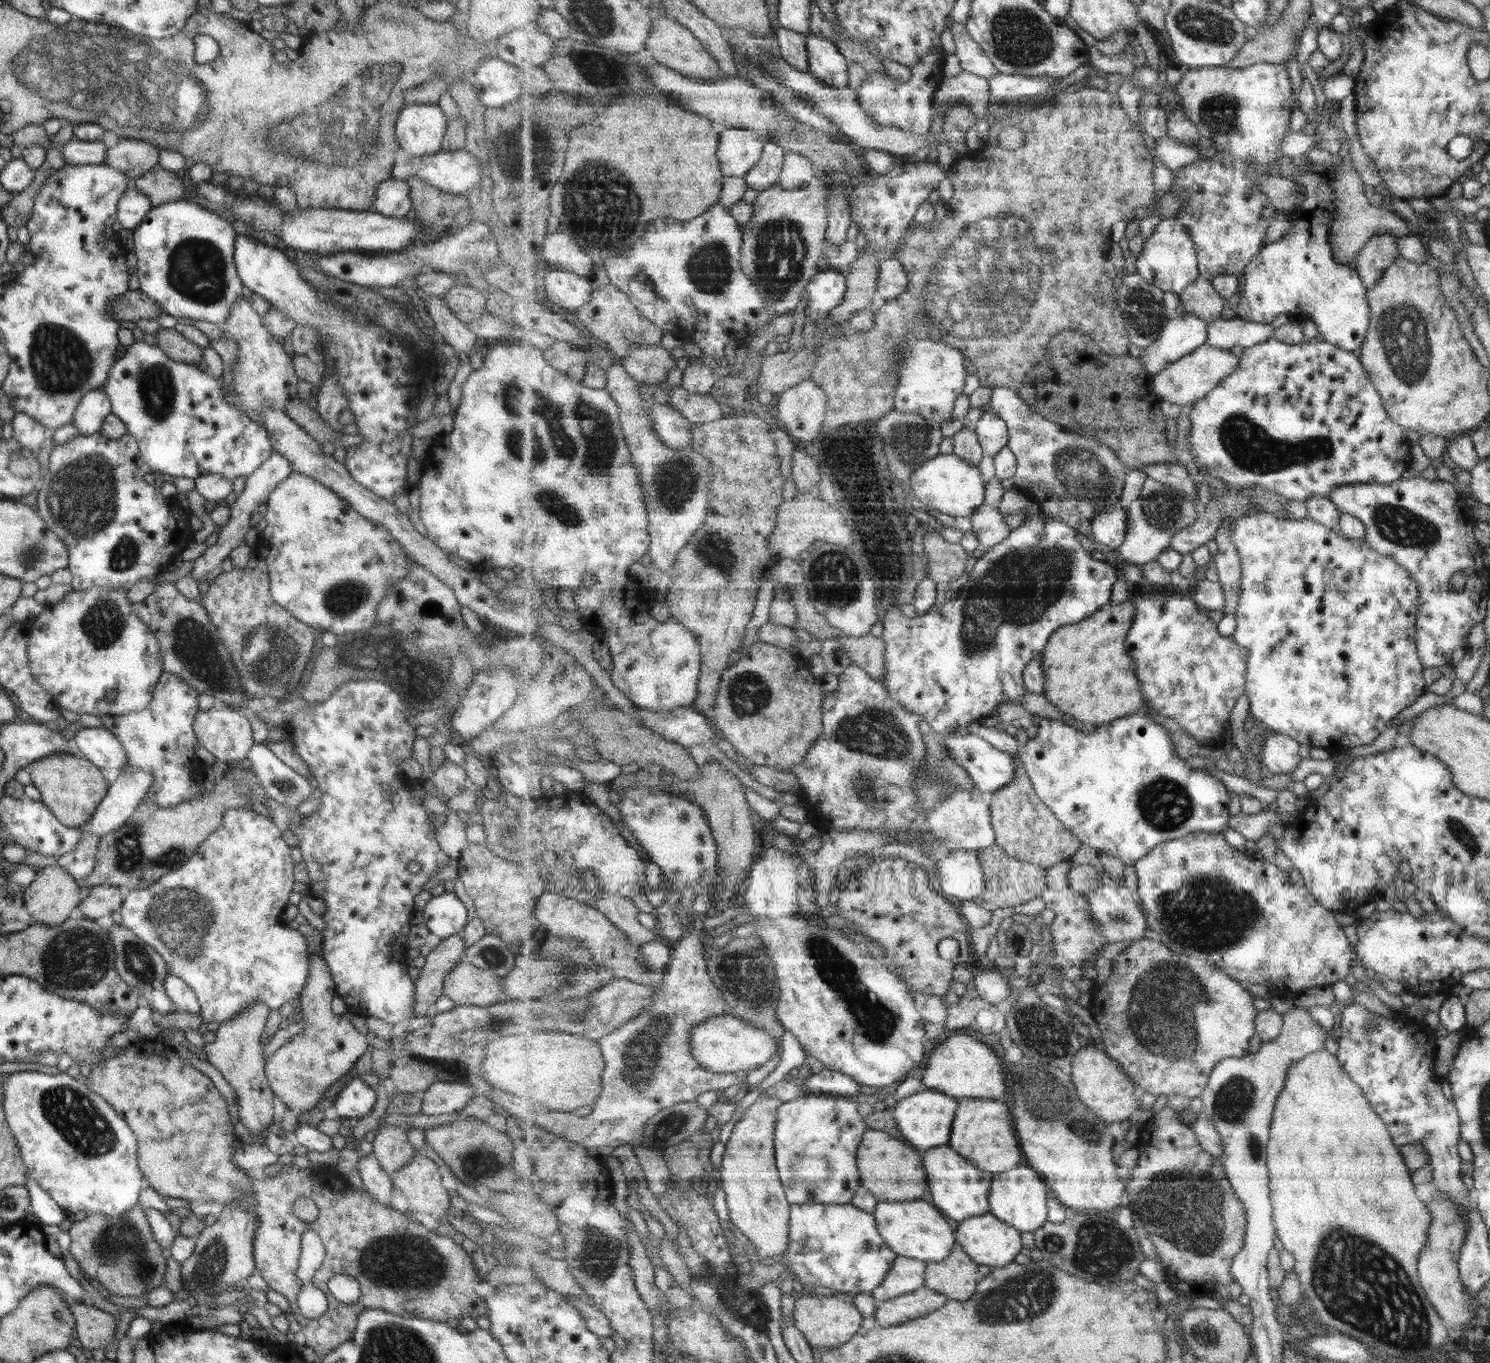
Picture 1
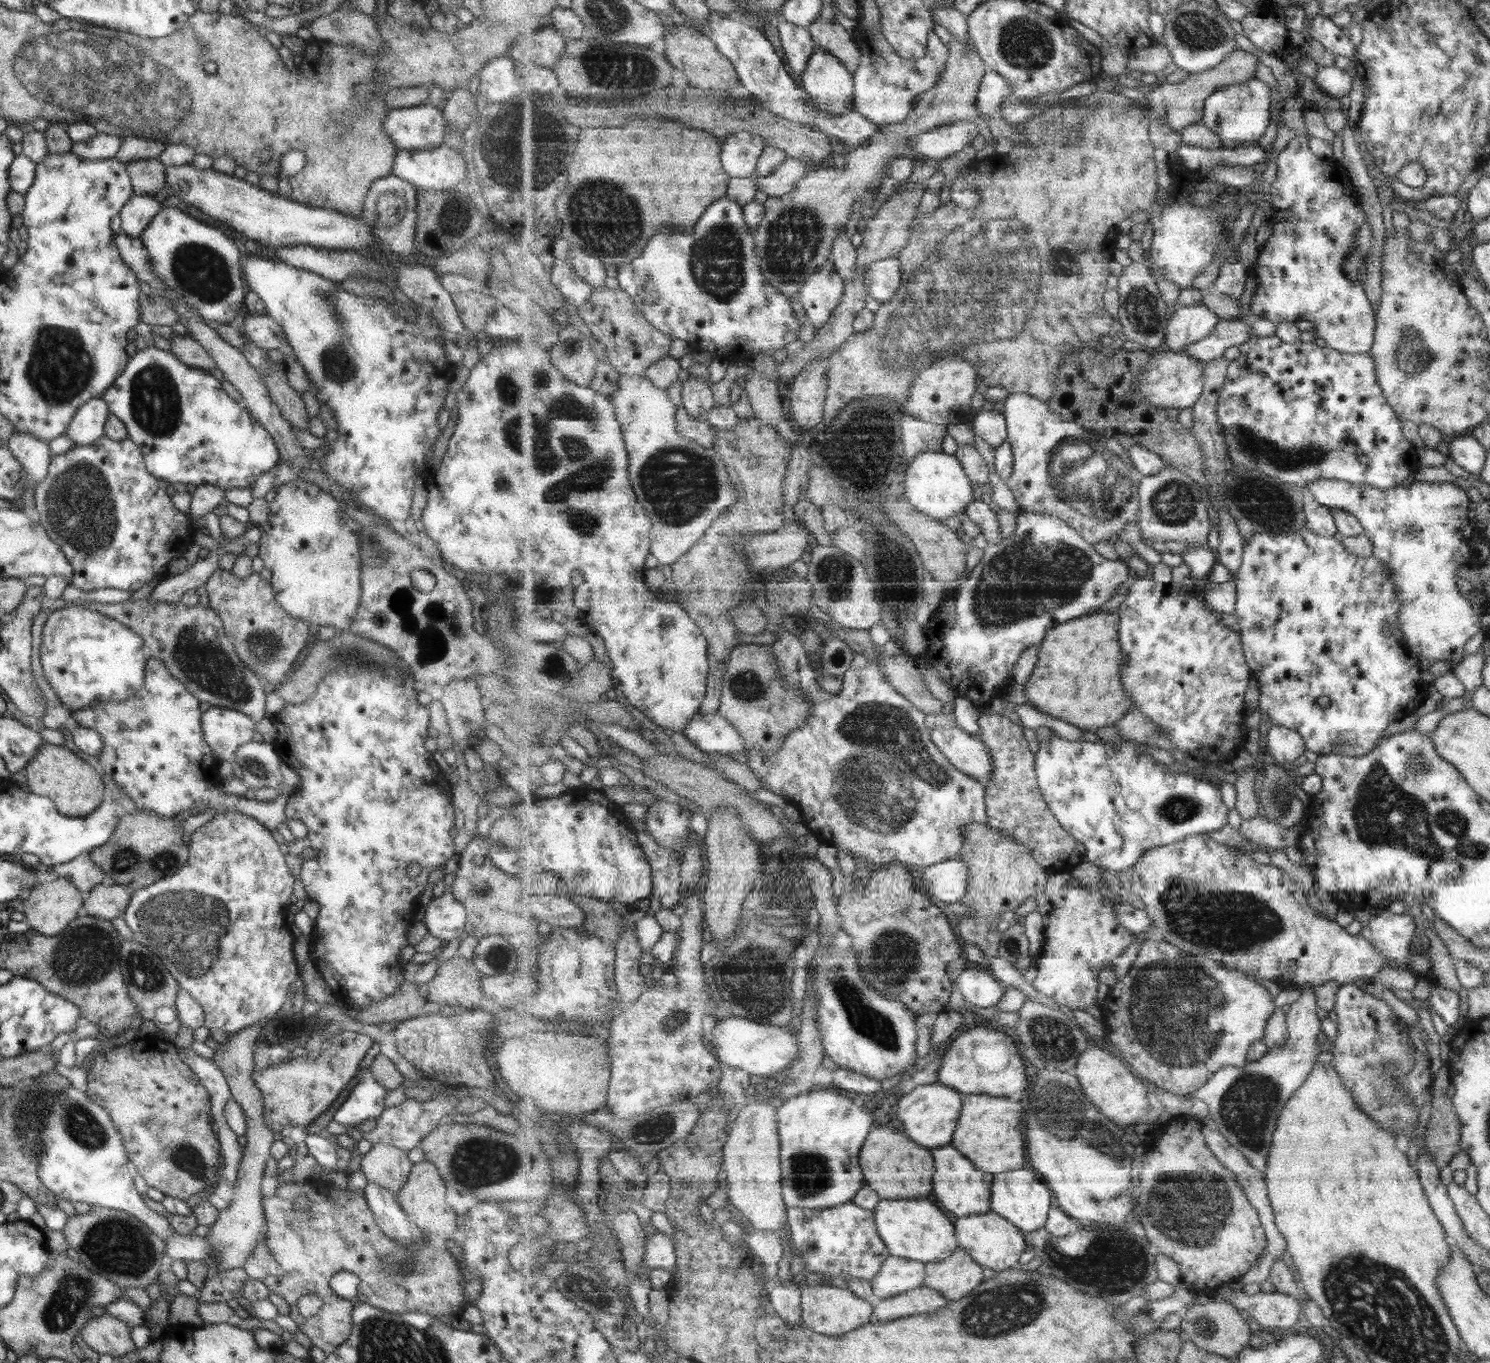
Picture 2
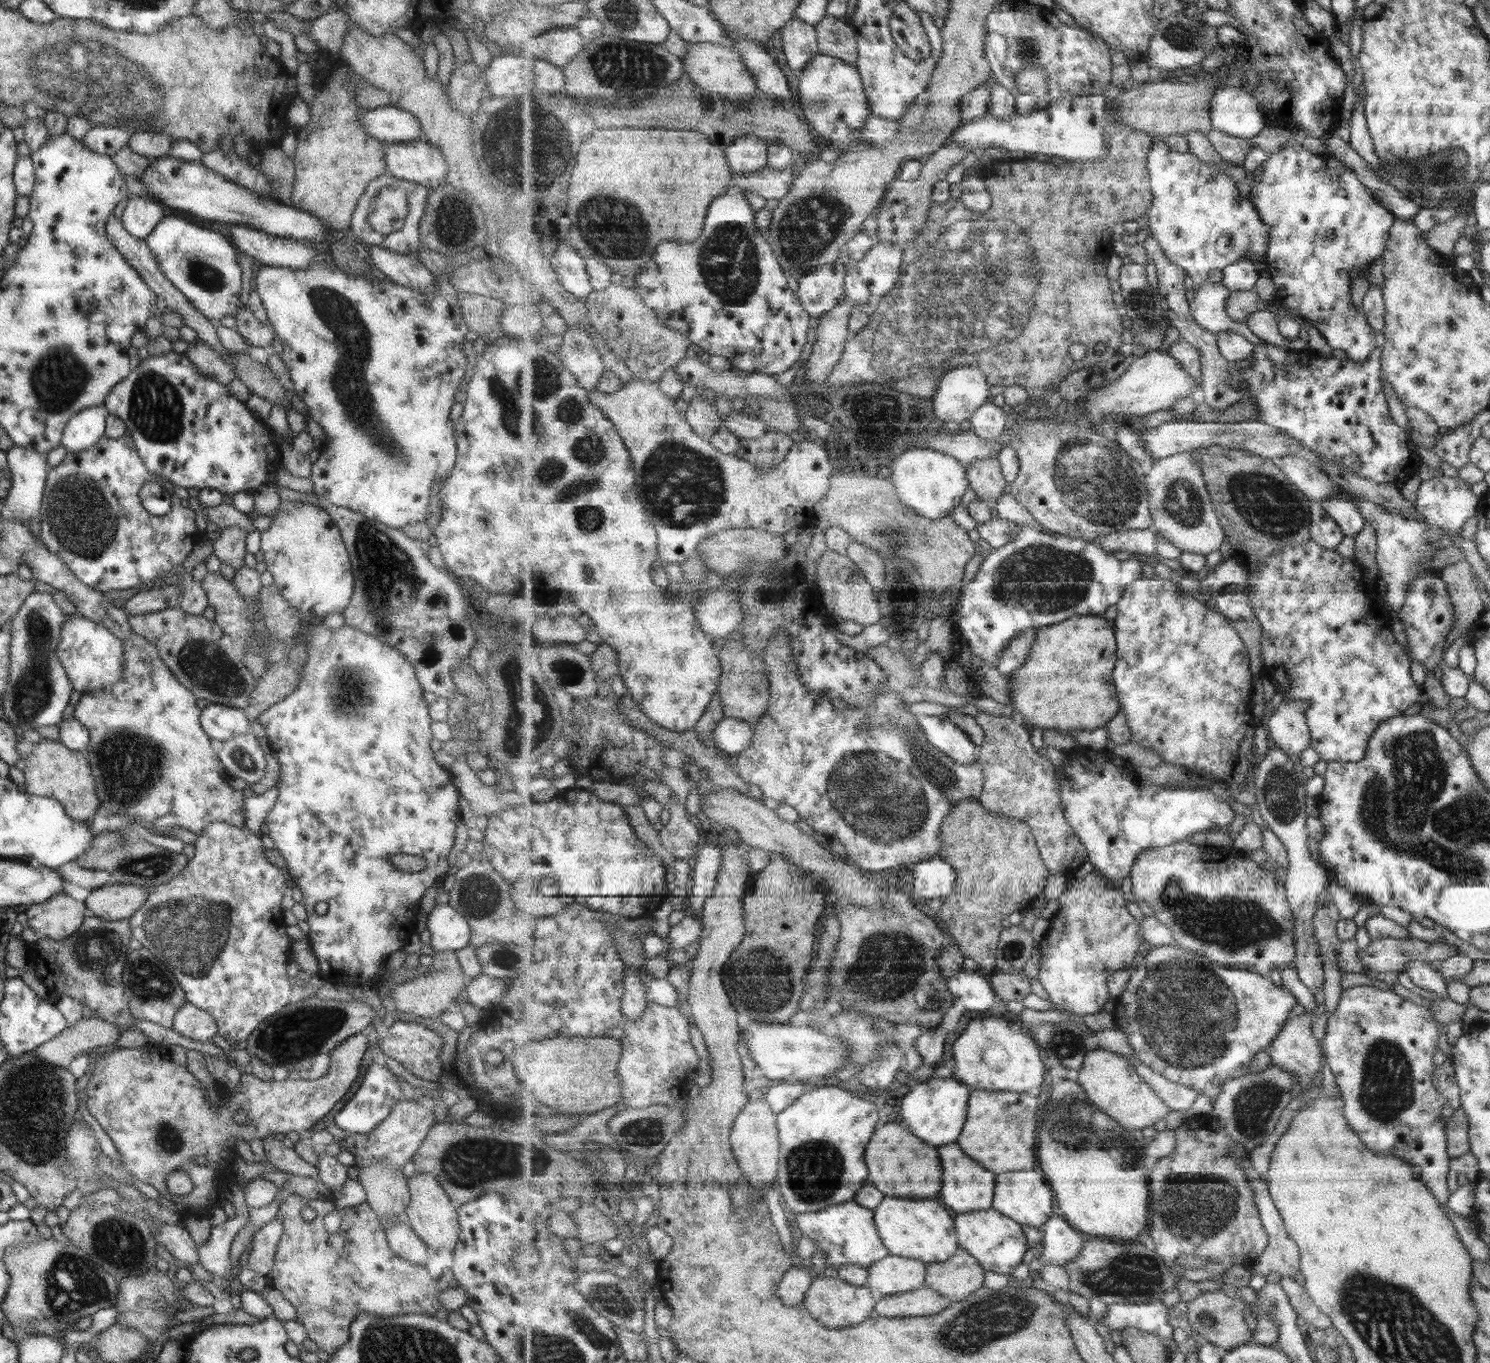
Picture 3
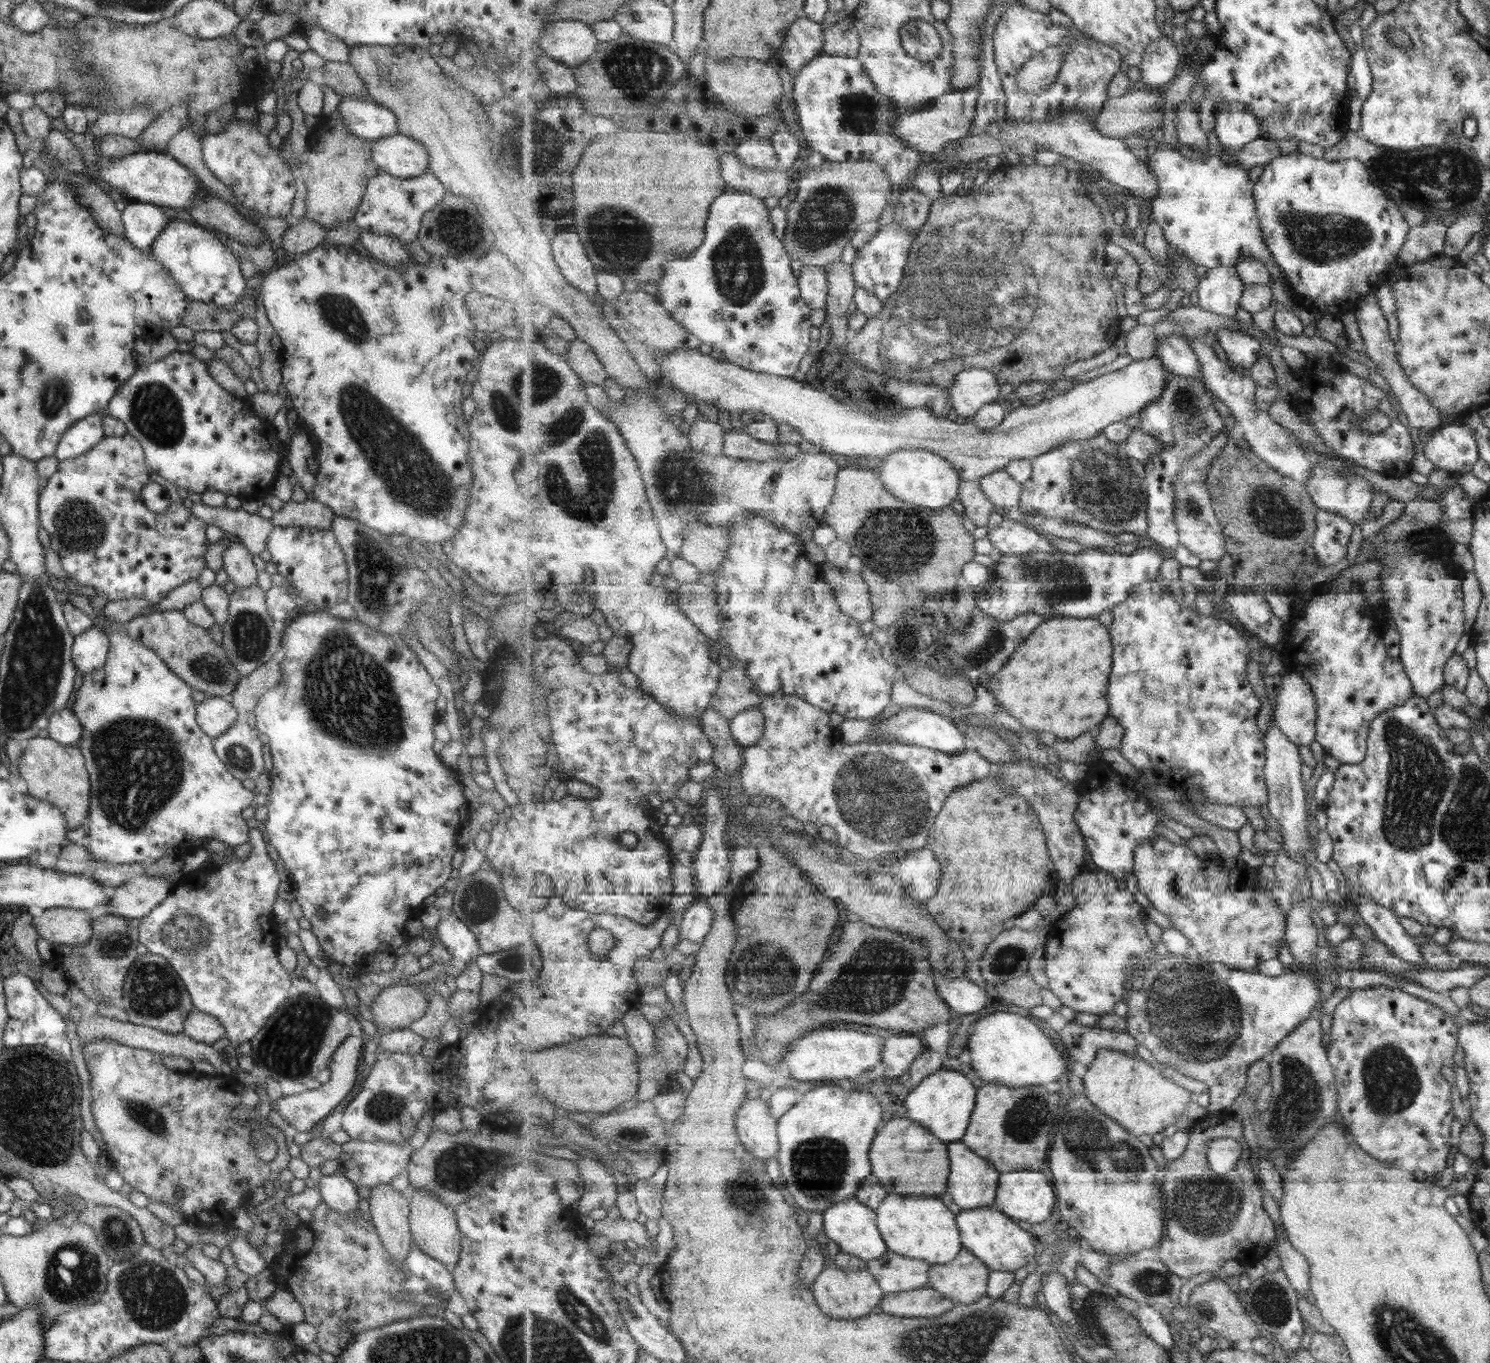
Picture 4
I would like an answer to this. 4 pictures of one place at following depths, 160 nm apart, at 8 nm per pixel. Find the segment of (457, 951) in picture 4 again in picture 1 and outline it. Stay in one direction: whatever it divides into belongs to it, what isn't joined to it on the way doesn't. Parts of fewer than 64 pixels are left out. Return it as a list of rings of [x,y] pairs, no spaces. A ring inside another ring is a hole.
[[[451,892],[433,896],[421,913],[428,932],[440,939],[461,933],[467,922],[465,906]]]

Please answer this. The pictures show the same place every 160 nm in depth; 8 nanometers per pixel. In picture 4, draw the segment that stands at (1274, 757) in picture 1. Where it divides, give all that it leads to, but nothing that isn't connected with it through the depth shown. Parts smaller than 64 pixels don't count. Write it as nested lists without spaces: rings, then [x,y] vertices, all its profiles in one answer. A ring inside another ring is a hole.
[[[1283,671],[1282,686],[1278,694],[1278,706],[1274,722],[1291,742],[1313,744],[1316,738],[1316,699],[1313,689],[1297,671]]]

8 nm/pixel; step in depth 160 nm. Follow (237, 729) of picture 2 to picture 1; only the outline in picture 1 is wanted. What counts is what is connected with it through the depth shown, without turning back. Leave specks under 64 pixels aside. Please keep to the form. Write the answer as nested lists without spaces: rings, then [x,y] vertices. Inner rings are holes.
[[[217,706],[206,711],[197,711],[192,722],[192,731],[199,746],[211,753],[215,759],[231,766],[246,758],[247,752],[254,745],[251,739],[249,720],[229,706]]]

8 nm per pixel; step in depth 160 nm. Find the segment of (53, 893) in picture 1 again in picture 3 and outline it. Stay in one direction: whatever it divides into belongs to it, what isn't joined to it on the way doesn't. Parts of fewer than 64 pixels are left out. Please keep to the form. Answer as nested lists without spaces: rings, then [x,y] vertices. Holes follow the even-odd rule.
[[[63,891],[47,897],[45,902],[31,904],[24,911],[27,926],[37,935],[59,940],[70,935],[83,920],[84,902],[73,900]]]

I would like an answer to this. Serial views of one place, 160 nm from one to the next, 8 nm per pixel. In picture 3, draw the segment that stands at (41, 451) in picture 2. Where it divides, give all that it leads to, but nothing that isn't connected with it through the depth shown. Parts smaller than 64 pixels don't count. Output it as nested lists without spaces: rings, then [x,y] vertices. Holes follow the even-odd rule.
[[[13,445],[6,450],[6,459],[11,471],[12,483],[5,504],[13,512],[15,521],[29,524],[29,519],[38,516],[46,474],[46,455],[32,448]]]

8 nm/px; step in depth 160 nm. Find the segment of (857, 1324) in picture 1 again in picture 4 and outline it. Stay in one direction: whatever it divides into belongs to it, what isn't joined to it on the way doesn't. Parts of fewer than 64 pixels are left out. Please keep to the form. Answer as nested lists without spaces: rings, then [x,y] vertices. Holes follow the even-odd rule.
[[[829,1265],[816,1278],[816,1281],[811,1285],[811,1289],[817,1304],[825,1314],[845,1320],[858,1319],[871,1314],[873,1308],[880,1306],[880,1302],[887,1295],[867,1267],[847,1271]]]

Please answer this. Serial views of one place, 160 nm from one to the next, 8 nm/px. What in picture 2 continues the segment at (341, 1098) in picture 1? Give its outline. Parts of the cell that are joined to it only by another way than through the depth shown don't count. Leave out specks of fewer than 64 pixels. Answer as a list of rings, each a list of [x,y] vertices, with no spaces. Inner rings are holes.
[[[373,1078],[363,1080],[351,1090],[347,1099],[333,1114],[333,1121],[348,1128],[377,1119],[384,1110],[387,1090],[375,1083]]]

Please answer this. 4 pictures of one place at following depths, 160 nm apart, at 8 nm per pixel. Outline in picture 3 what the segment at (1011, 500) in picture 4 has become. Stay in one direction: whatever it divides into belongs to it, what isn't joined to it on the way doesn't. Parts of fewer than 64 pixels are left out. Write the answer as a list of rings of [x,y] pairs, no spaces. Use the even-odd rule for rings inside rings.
[[[998,458],[973,461],[967,474],[971,488],[987,502],[997,502],[1007,493],[1009,482],[1003,476],[1002,464]]]

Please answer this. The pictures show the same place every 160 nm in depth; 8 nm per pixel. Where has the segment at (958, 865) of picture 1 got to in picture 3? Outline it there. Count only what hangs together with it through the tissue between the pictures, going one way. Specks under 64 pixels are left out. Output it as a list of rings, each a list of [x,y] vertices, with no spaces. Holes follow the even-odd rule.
[[[941,856],[916,863],[912,869],[913,897],[943,899],[956,892],[956,870]]]

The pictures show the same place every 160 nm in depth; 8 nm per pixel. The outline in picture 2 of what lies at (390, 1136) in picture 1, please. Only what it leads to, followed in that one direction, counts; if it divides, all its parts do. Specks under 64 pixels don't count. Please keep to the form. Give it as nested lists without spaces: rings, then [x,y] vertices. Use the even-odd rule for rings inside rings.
[[[373,1144],[371,1149],[366,1154],[363,1154],[363,1159],[359,1166],[367,1182],[374,1182],[387,1189],[396,1200],[396,1192],[407,1180],[412,1164],[407,1158],[407,1153],[403,1152],[403,1150],[399,1150],[395,1146],[389,1146],[389,1144]]]

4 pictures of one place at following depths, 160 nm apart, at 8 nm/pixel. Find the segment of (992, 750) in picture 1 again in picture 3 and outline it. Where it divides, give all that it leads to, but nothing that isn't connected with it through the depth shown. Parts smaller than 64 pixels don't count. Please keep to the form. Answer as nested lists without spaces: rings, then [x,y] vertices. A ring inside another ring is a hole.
[[[917,715],[920,727],[925,731],[928,742],[931,742],[939,751],[949,755],[955,762],[974,764],[979,762],[979,748],[974,745],[968,734],[956,723],[943,716]]]

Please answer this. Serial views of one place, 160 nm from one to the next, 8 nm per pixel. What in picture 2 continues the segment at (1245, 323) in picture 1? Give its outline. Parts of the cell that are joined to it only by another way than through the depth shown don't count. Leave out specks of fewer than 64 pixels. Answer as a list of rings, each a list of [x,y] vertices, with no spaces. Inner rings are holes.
[[[1221,319],[1219,324],[1217,324],[1216,328],[1213,329],[1213,332],[1207,338],[1204,338],[1203,340],[1200,340],[1191,346],[1186,346],[1183,352],[1191,355],[1192,357],[1195,357],[1196,359],[1199,359],[1202,363],[1204,363],[1213,359],[1223,358],[1228,348],[1245,344],[1252,337],[1252,335],[1251,326],[1245,324],[1245,322],[1242,320]]]

